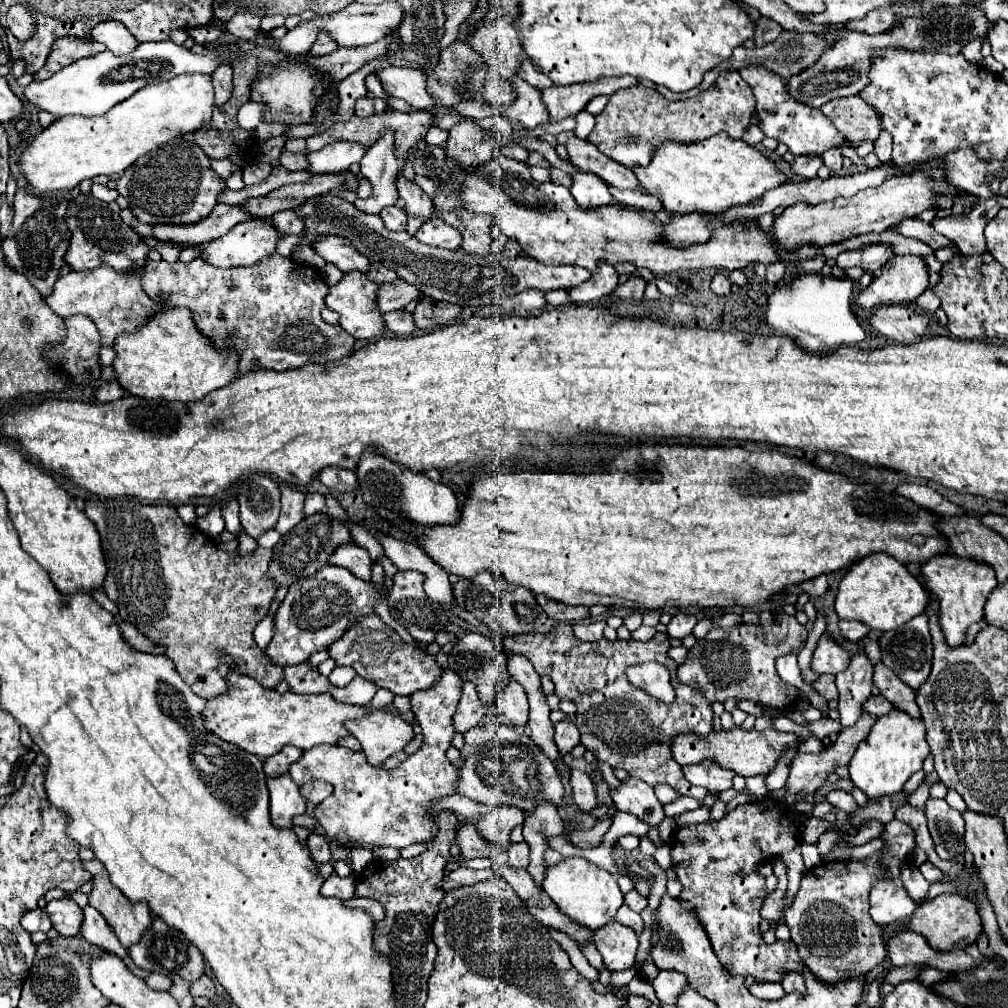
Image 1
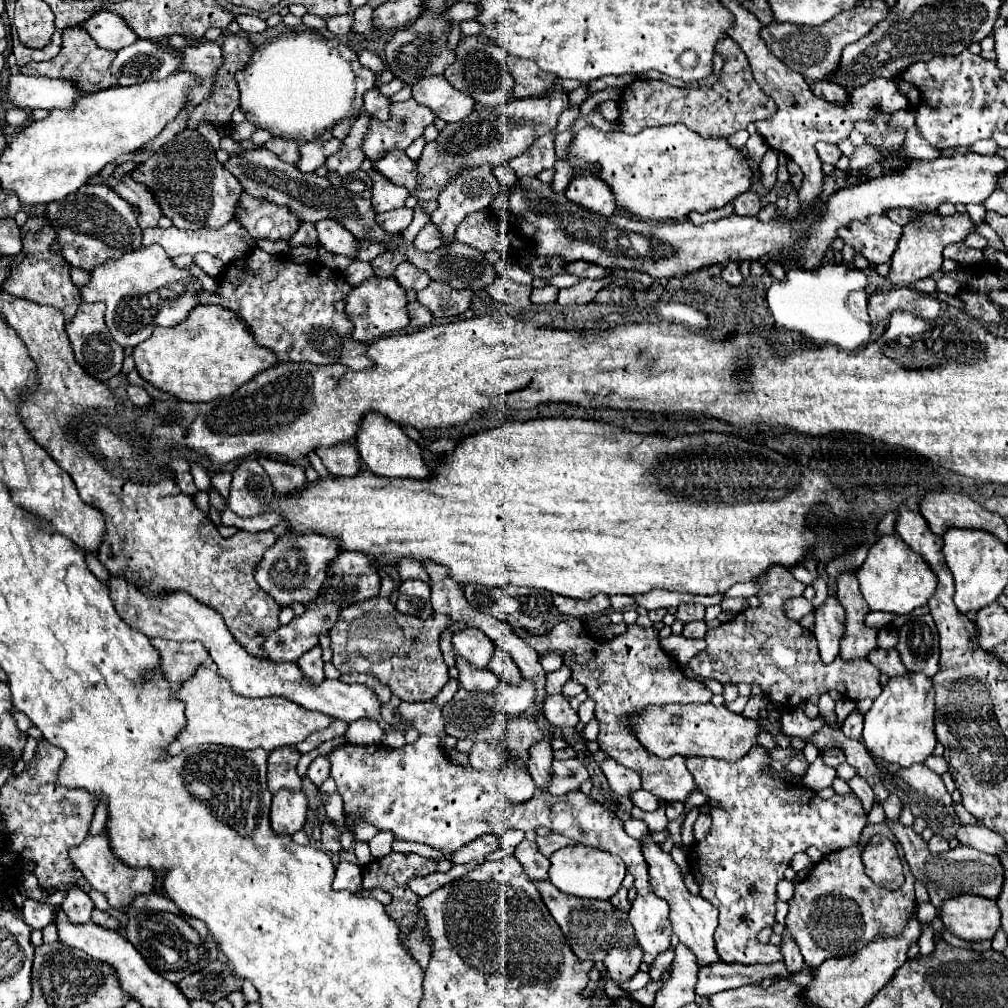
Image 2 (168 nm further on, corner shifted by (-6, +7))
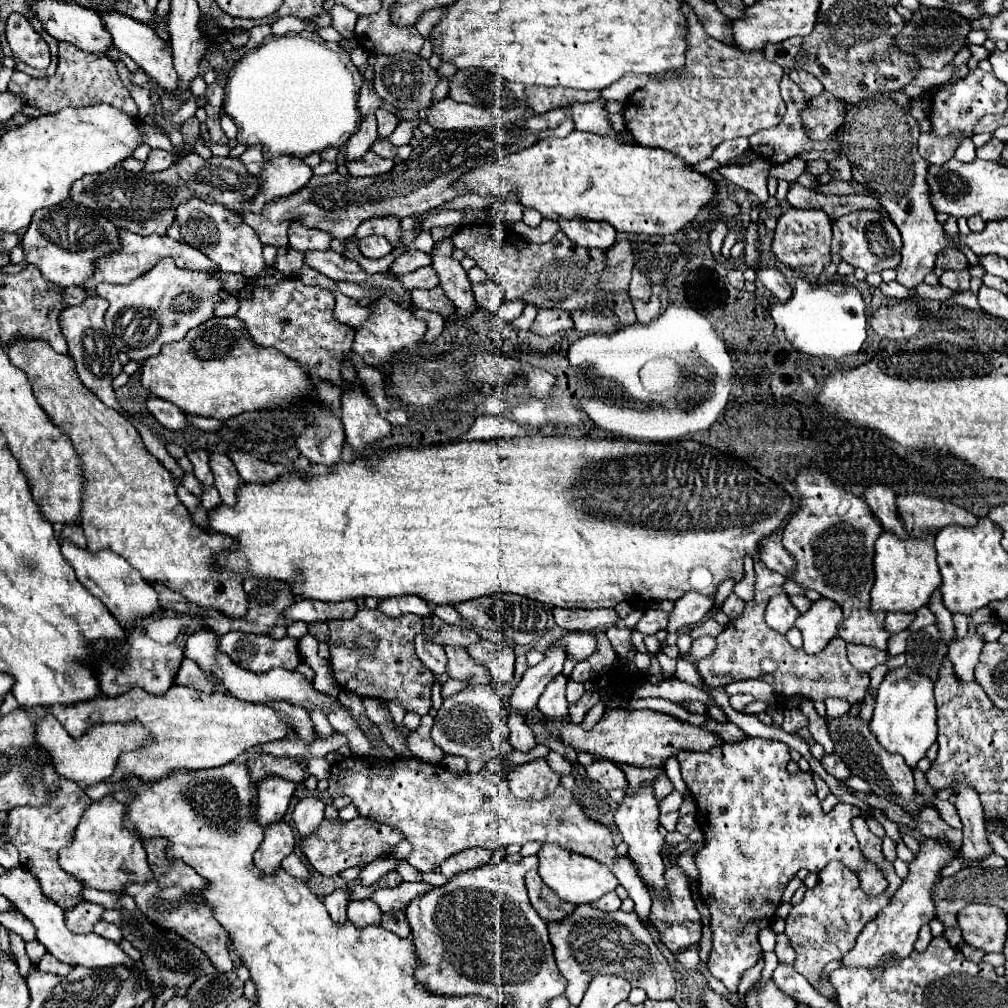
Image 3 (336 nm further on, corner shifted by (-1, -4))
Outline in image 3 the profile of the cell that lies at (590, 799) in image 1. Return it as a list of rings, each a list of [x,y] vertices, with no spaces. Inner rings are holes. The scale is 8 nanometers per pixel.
[[[536,758],[508,770],[500,768],[498,774],[506,780],[510,792],[520,800],[544,800],[560,784],[560,774],[554,772],[544,758]]]

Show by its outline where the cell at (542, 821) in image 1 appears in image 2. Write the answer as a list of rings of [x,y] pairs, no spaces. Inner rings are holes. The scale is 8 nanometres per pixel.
[[[541,741],[531,747],[529,773],[539,793],[547,793],[547,781],[551,779],[551,761],[553,761],[553,747],[549,741]]]

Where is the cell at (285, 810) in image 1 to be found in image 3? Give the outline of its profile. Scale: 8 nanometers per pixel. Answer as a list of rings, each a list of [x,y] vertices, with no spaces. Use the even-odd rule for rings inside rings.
[[[286,822],[270,824],[264,832],[264,842],[254,852],[254,864],[258,870],[262,870],[262,874],[272,876],[280,868],[280,862],[288,854],[292,854],[292,850],[294,850],[294,836],[290,826]]]

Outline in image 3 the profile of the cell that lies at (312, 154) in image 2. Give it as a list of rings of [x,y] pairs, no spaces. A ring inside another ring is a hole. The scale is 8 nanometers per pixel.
[[[280,156],[268,160],[266,168],[262,168],[258,178],[262,178],[262,190],[256,192],[254,198],[246,202],[246,206],[236,210],[240,216],[248,212],[258,214],[262,212],[264,204],[282,196],[290,196],[292,192],[300,190],[312,178],[312,168],[306,166],[304,160],[300,158]]]

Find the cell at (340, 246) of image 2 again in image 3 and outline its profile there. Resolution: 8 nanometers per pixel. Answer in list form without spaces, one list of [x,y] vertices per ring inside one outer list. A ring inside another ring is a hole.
[[[298,220],[290,224],[288,230],[288,242],[294,250],[306,252],[306,250],[328,250],[330,248],[332,236],[328,232],[316,230],[316,228],[306,228]]]

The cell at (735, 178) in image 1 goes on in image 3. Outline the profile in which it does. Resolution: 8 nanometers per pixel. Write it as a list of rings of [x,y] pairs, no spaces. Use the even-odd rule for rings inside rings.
[[[570,132],[566,138],[546,138],[534,146],[508,154],[492,164],[482,164],[482,168],[472,168],[462,176],[458,190],[478,196],[494,196],[498,202],[518,196],[518,202],[524,208],[536,208],[542,218],[582,218],[594,222],[608,222],[618,232],[628,234],[646,234],[646,236],[664,236],[676,234],[686,228],[702,210],[710,204],[716,194],[716,186],[710,178],[688,168],[688,164],[662,148],[646,146],[628,146],[614,138],[602,138],[592,132]]]

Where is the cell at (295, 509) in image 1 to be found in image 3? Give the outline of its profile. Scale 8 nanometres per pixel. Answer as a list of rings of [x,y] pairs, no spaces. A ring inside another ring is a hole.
[[[236,450],[236,452],[228,452],[228,456],[232,458],[240,478],[244,482],[260,482],[260,484],[268,484],[270,480],[276,480],[278,476],[286,474],[286,468],[282,464],[270,464],[264,462],[248,452]]]

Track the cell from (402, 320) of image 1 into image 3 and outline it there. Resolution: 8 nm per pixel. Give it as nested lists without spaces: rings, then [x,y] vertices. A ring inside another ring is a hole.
[[[414,310],[414,316],[428,324],[428,332],[426,332],[424,340],[428,344],[432,344],[442,334],[442,330],[444,330],[444,318],[438,316],[436,312],[428,312],[428,310]]]

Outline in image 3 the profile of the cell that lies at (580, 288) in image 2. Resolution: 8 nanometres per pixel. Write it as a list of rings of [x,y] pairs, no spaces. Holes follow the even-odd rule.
[[[554,308],[538,310],[538,316],[530,326],[530,330],[538,336],[552,336],[556,332],[566,332],[572,328],[574,328],[574,322],[572,322],[570,314],[562,312],[562,310],[554,310]]]

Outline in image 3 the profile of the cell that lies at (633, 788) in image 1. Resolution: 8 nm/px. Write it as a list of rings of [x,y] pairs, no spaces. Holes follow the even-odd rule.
[[[596,758],[590,766],[586,766],[586,774],[592,780],[600,782],[606,790],[614,790],[614,788],[626,790],[626,784],[628,784],[622,768],[606,758]]]

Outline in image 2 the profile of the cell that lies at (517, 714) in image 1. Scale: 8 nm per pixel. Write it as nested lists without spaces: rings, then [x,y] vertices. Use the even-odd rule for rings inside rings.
[[[495,649],[495,653],[493,653],[493,657],[491,657],[491,665],[489,665],[489,669],[501,679],[501,681],[505,681],[505,683],[509,683],[509,685],[519,685],[519,681],[521,681],[521,671],[519,671],[519,667],[515,665],[515,661],[511,659],[511,655],[507,655],[507,651],[503,651],[503,649]]]

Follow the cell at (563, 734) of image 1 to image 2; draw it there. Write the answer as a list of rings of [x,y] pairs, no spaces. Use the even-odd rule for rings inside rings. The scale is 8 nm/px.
[[[551,695],[547,697],[543,705],[543,715],[555,725],[555,727],[575,727],[579,723],[579,715],[569,707],[567,697]]]

